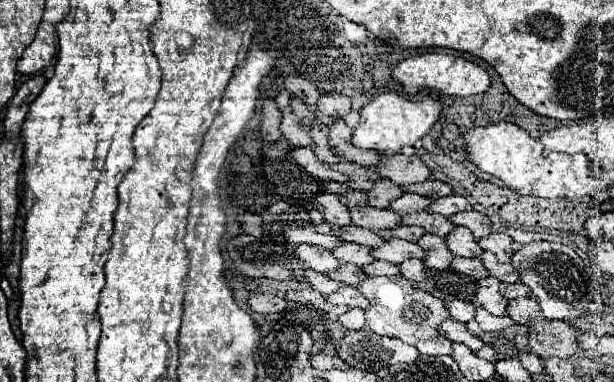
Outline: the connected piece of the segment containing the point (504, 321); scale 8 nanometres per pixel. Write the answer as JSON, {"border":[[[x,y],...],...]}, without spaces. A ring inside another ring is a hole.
{"border":[[[477,308],[477,316],[475,320],[471,320],[467,324],[467,328],[473,334],[481,334],[481,332],[497,332],[497,330],[505,330],[513,324],[513,320],[509,316],[493,316],[491,312],[487,312],[485,308]]]}

